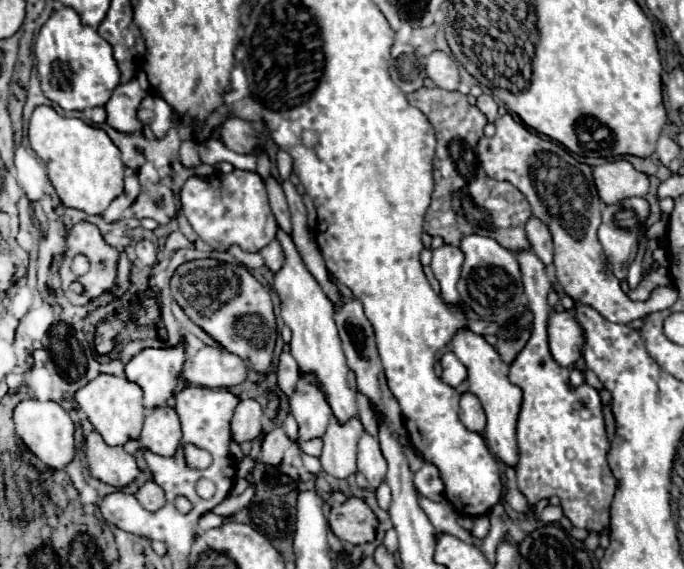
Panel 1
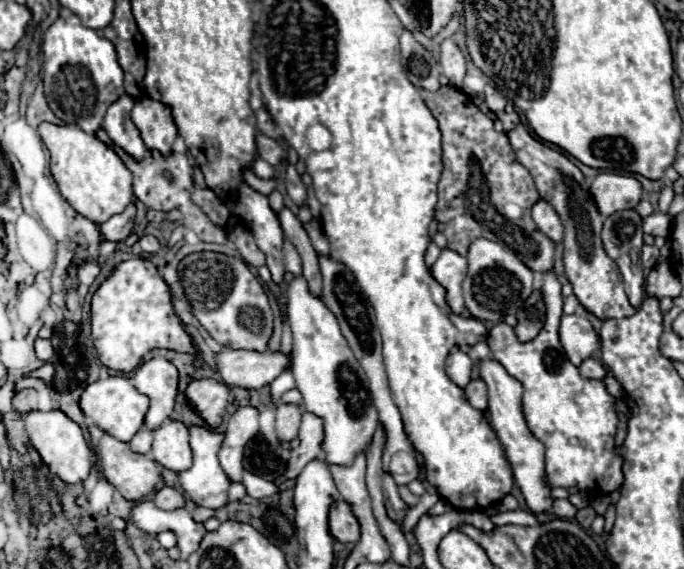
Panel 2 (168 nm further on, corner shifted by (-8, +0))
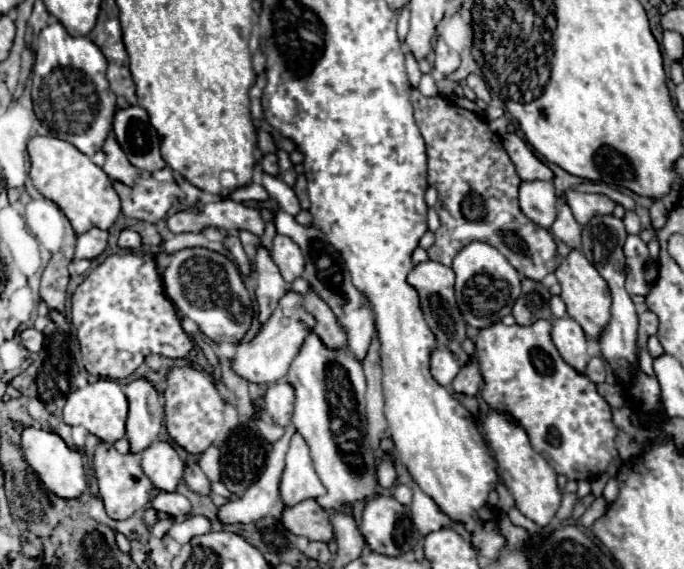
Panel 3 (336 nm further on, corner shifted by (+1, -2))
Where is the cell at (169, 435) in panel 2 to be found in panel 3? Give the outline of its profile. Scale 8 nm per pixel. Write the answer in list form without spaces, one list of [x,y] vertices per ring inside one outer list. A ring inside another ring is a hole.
[[[155,439],[141,455],[141,467],[151,483],[161,491],[175,491],[185,467],[177,451],[167,441]]]

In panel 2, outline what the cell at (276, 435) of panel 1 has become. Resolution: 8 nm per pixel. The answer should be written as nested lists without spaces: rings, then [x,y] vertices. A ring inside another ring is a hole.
[[[282,403],[276,409],[276,435],[282,441],[292,441],[298,437],[300,419],[302,419],[304,407],[294,403]]]

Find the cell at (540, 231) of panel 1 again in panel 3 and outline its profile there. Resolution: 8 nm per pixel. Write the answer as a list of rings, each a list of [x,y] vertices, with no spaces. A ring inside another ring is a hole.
[[[531,181],[521,183],[519,187],[519,207],[533,221],[543,229],[551,229],[557,217],[555,211],[555,187],[551,181]]]

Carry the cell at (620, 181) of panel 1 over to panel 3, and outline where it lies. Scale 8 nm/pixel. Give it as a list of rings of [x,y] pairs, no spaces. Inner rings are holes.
[[[565,191],[567,199],[569,199],[569,207],[575,215],[575,219],[585,225],[591,217],[595,215],[609,215],[613,213],[615,209],[615,201],[605,197],[605,195],[599,195],[599,193],[579,193],[579,191]]]

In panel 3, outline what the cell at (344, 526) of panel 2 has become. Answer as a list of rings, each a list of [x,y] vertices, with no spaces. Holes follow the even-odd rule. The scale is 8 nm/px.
[[[305,499],[295,507],[285,507],[281,523],[295,535],[303,535],[309,541],[333,541],[333,523],[329,513],[317,505],[315,499]]]

